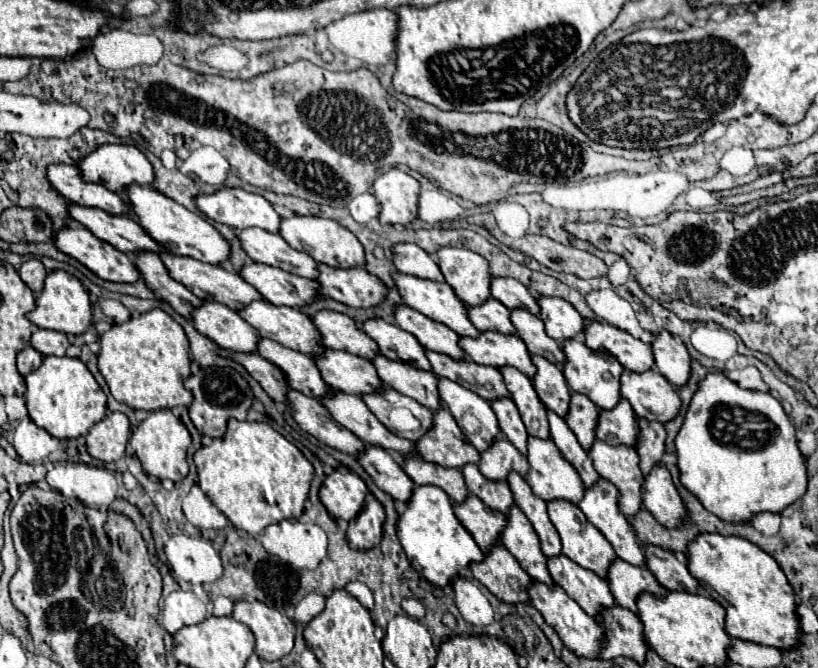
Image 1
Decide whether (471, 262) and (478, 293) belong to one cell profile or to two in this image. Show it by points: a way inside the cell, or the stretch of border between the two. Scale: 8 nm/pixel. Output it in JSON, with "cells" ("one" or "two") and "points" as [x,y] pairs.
{"cells":"one","points":[[480,275]]}

